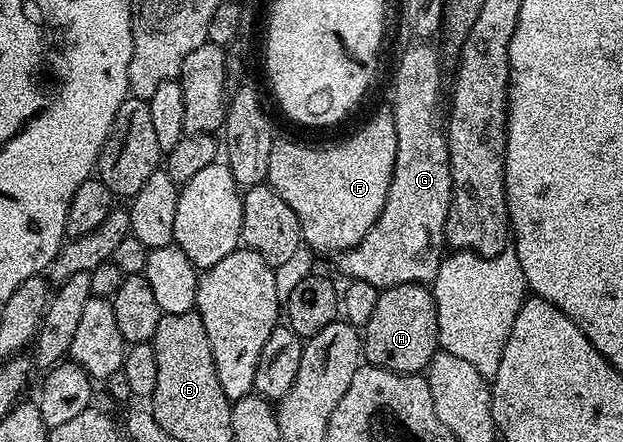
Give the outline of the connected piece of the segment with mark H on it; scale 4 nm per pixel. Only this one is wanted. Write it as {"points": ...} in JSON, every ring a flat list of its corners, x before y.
{"points":[[398,282,395,286,380,289,373,316,361,330,362,357,370,365,391,370,395,374,417,374,426,371,431,357,439,350,439,329,435,295,422,282]]}

